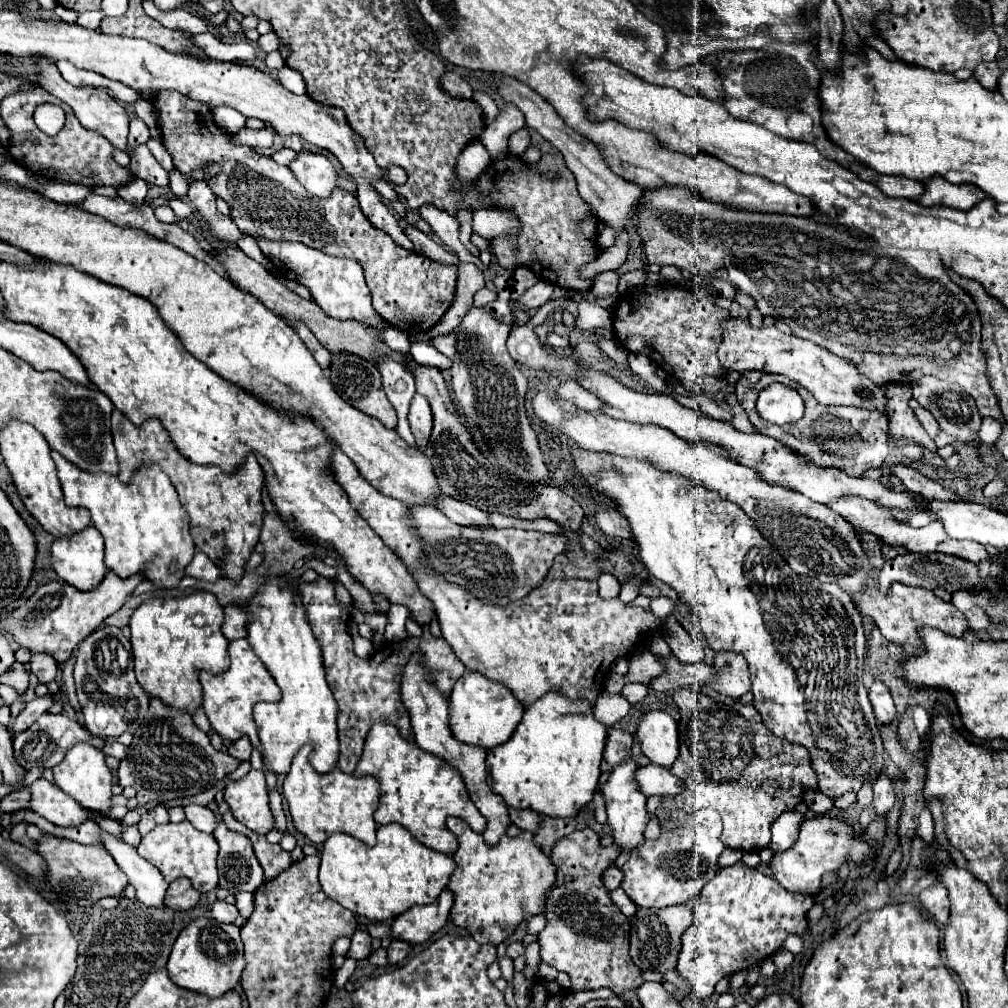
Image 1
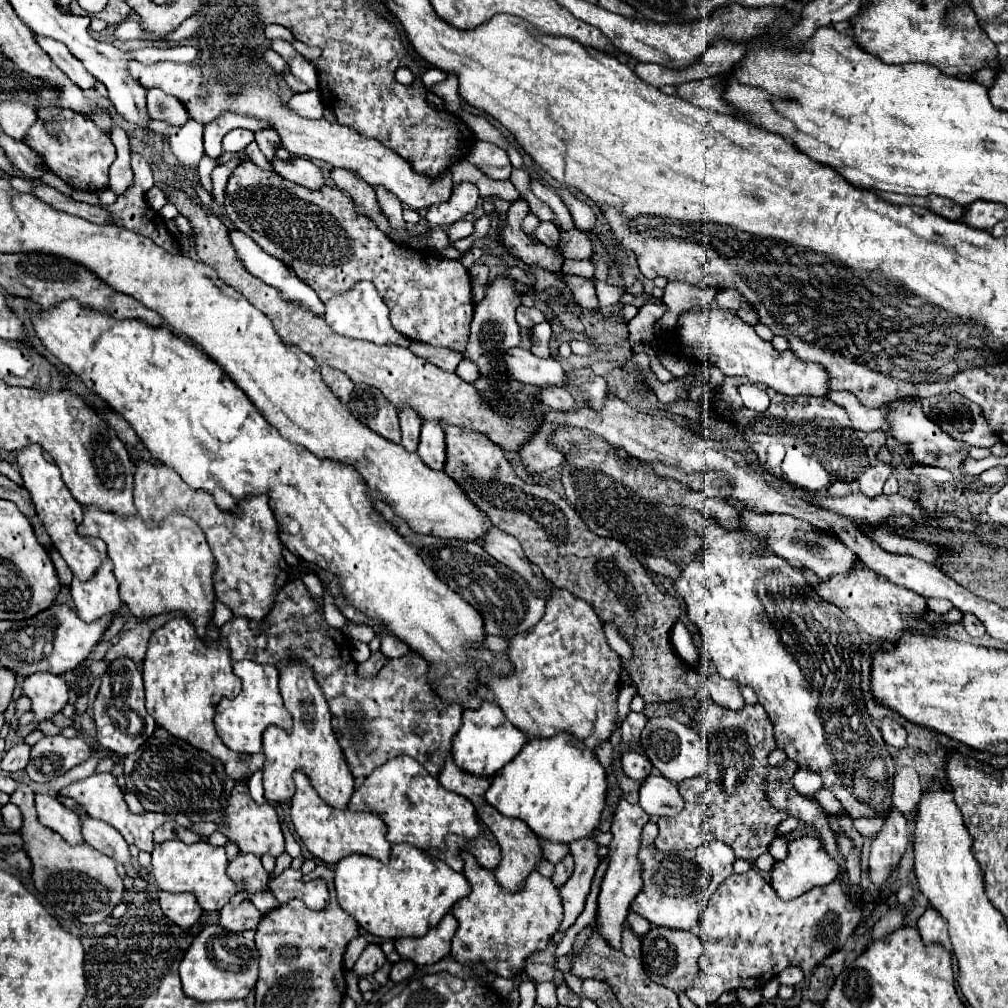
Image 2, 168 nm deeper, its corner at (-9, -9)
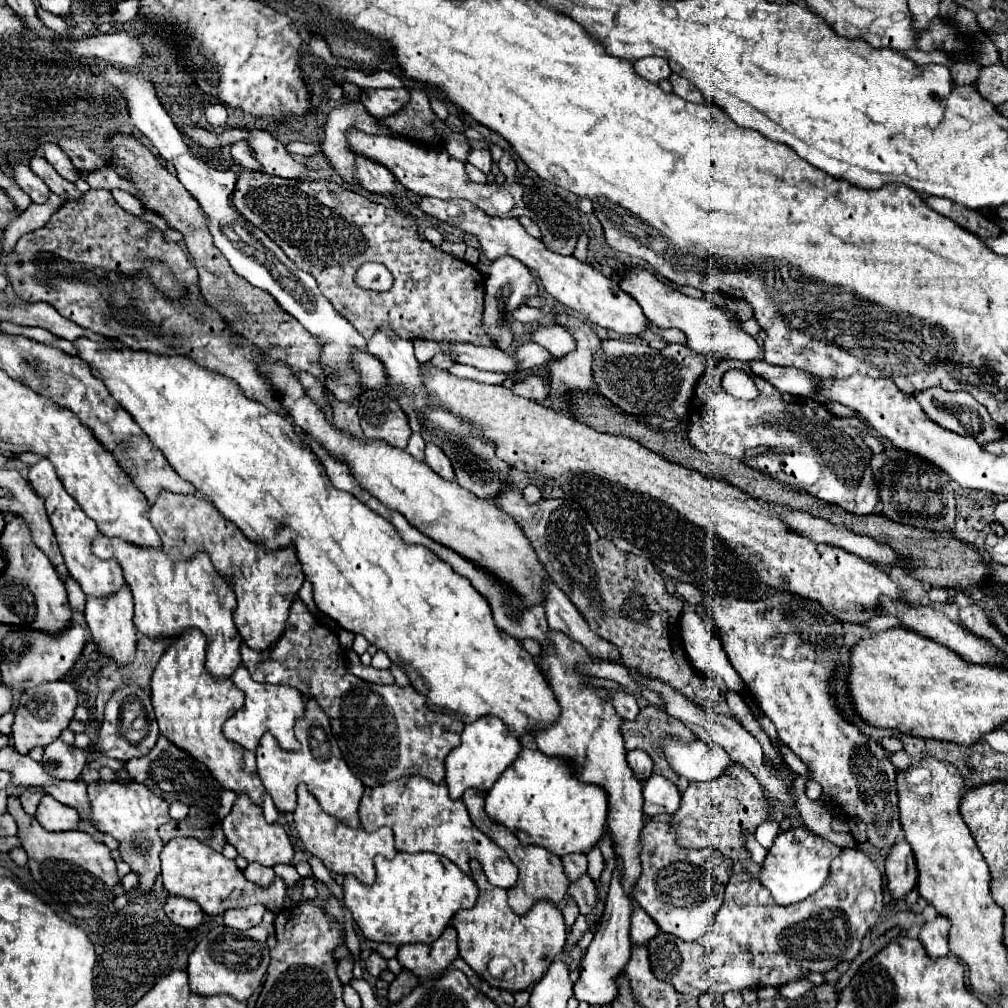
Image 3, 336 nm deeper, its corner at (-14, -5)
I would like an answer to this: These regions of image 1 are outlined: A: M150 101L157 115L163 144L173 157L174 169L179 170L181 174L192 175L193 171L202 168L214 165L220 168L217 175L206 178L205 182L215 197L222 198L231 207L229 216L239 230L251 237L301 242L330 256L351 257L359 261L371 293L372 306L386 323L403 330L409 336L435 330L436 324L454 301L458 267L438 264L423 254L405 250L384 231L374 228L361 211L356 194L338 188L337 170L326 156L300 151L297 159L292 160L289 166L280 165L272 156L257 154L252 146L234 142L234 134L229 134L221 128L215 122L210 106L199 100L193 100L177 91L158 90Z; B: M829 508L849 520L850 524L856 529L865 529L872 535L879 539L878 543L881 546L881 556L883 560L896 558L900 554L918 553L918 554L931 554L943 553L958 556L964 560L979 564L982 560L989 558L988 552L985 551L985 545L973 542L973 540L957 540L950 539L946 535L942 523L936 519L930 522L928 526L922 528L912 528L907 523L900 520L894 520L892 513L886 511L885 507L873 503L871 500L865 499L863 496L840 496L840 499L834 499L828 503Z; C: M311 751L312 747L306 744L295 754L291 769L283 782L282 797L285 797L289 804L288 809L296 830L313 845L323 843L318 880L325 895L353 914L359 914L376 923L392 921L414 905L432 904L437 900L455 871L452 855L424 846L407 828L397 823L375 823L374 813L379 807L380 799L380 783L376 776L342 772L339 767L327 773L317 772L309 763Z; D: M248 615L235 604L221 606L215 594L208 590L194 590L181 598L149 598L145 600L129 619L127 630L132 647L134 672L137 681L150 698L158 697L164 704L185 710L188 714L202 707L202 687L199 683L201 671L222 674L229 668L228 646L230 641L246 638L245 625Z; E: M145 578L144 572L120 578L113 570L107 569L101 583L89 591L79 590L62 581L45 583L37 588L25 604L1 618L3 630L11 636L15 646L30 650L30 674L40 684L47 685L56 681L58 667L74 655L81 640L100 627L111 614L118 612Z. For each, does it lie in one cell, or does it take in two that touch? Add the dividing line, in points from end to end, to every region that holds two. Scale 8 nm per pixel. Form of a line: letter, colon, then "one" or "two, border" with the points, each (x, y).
A: two, border (287, 167), (312, 195), (325, 198), (335, 188), (338, 188)
B: two, border (879, 539), (886, 543), (903, 546), (908, 552)
C: two, border (378, 825), (375, 830), (375, 842), (372, 845), (341, 831), (334, 832), (323, 843)
D: two, border (224, 607), (221, 631), (229, 641)
E: two, border (32, 653), (43, 652), (49, 654), (58, 666)

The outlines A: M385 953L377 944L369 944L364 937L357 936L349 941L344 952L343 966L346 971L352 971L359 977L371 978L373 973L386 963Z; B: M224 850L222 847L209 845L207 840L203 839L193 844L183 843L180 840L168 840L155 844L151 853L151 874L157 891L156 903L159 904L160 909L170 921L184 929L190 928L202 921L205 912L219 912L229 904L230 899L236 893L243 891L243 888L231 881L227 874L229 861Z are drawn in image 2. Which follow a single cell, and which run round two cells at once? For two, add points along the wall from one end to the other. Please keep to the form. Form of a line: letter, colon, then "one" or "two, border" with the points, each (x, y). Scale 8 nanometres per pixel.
A: two, border (368, 943), (352, 965), (351, 970)
B: two, border (157, 891), (161, 889), (173, 893), (190, 892), (204, 912)

